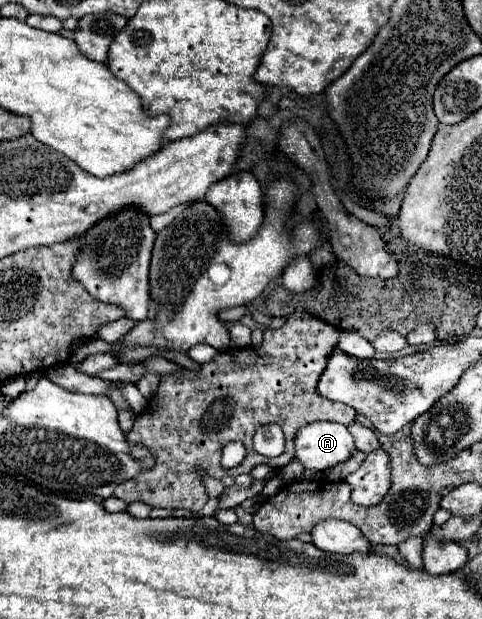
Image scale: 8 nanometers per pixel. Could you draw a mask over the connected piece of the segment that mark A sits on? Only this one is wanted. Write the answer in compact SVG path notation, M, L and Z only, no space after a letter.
M320 421L298 431L296 459L310 471L326 471L344 463L356 451L354 437L346 425Z

